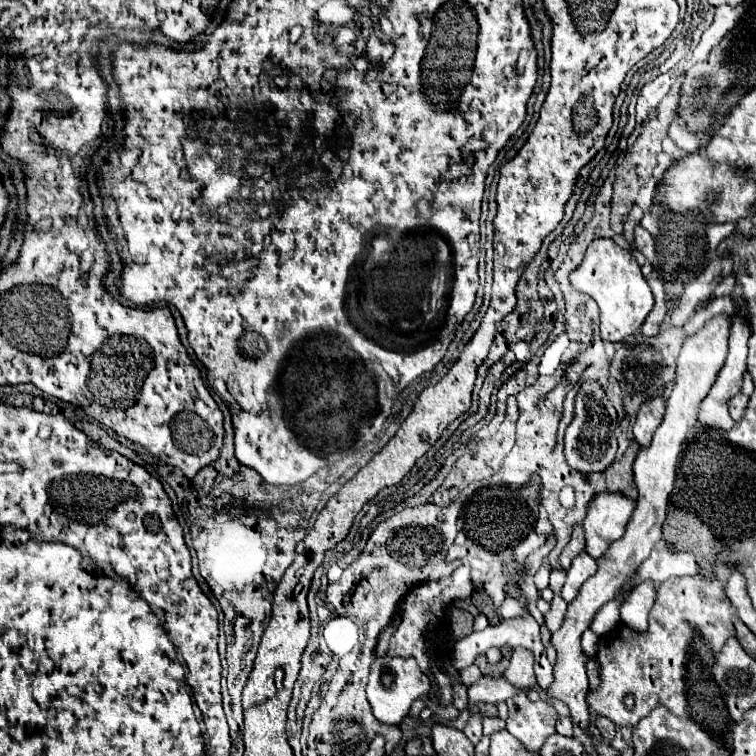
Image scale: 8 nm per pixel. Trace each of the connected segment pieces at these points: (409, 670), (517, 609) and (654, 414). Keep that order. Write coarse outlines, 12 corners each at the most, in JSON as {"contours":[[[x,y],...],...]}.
{"contours":[[[376,657],[366,687],[376,719],[400,725],[432,689],[416,659]],[[506,597],[502,617],[522,617],[526,609],[512,597]],[[664,399],[644,403],[634,425],[634,439],[642,447],[664,419]]]}

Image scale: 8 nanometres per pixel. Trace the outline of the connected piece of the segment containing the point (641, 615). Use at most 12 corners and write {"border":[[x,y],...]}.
{"border":[[642,581],[620,609],[622,621],[644,631],[654,583]]}

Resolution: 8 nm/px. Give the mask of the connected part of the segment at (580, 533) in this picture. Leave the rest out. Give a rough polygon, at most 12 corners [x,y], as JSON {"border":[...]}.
{"border":[[572,529],[568,547],[560,553],[558,569],[568,573],[572,559],[586,549],[584,529]]}

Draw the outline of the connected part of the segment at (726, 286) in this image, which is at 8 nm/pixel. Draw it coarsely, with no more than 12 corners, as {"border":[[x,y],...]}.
{"border":[[732,273],[718,283],[714,295],[732,295],[736,279]]}

